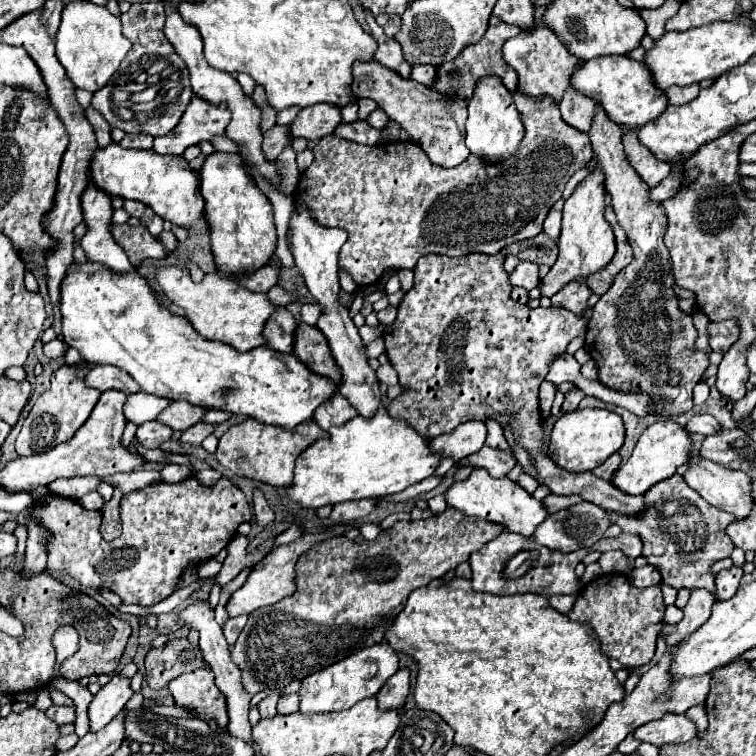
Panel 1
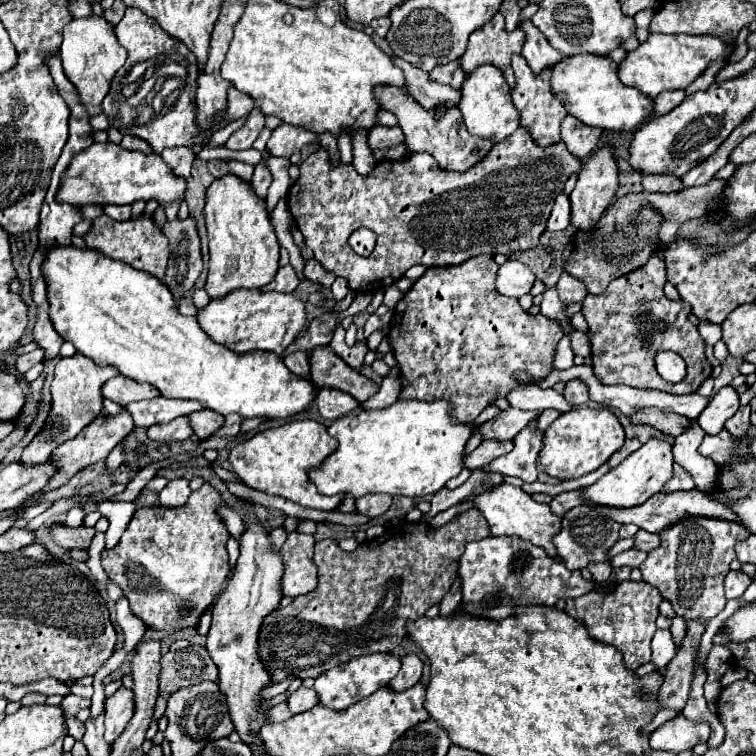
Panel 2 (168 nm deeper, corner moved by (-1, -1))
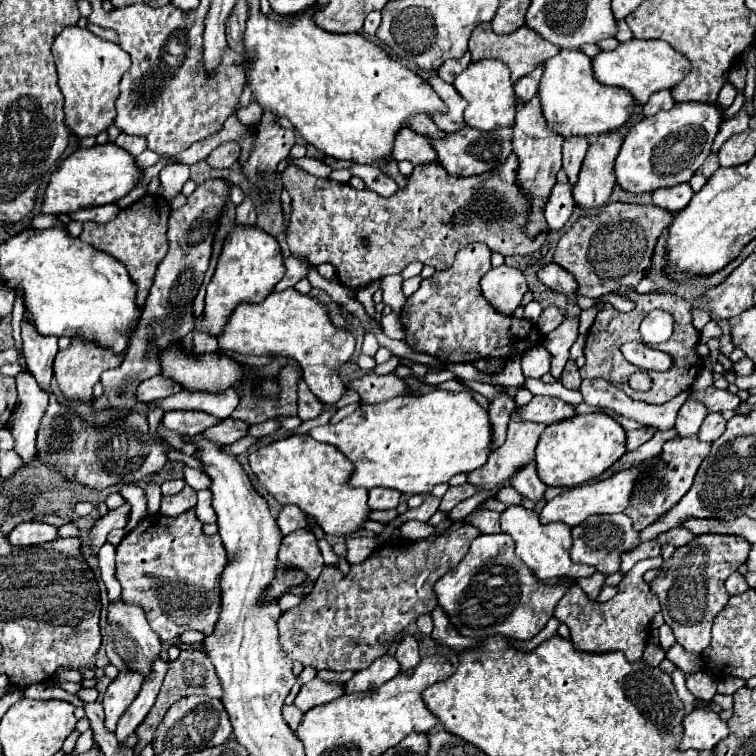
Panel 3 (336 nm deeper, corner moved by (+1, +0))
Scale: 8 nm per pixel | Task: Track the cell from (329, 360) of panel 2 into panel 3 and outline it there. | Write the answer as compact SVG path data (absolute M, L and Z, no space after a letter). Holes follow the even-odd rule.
M366 374L358 380L350 380L346 388L358 392L362 404L376 404L382 400L390 400L398 394L408 394L404 380L394 374L386 374L386 376Z

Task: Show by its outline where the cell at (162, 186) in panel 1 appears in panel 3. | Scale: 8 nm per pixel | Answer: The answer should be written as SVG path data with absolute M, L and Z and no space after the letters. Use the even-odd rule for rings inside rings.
M114 142L96 144L90 148L78 148L52 174L44 194L42 212L70 214L76 212L78 208L112 204L124 198L130 190L134 190L142 182L142 178L144 178L144 168L136 164L132 154L118 148Z

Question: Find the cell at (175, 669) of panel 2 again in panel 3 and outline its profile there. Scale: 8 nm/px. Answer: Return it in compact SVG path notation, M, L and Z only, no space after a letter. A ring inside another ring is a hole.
M186 648L182 650L182 654L176 658L176 660L168 660L168 670L166 670L166 676L164 676L164 682L162 682L162 688L160 688L160 694L150 710L150 714L146 716L146 720L142 722L142 726L138 726L138 746L134 748L134 752L138 754L146 744L152 742L154 738L154 732L158 728L158 724L162 722L168 706L172 706L178 698L186 696L186 694L206 694L210 698L220 698L222 696L222 688L218 686L218 676L214 674L214 666L210 662L210 658L206 658L206 654L200 650L200 648Z

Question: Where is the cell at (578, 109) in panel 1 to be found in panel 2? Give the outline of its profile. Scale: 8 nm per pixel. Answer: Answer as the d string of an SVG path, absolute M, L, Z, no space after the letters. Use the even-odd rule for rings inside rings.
M568 115L562 123L562 141L566 143L568 151L572 155L576 155L576 159L580 159L580 161L586 159L594 151L600 135L602 135L600 129L588 127L588 125L580 123L578 119L574 119L572 115Z

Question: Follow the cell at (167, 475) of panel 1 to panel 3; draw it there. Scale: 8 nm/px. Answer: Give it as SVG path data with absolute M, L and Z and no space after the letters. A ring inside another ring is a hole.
M186 484L184 490L180 490L178 494L174 494L174 496L162 496L162 508L160 508L160 512L166 514L166 516L176 516L180 512L190 510L192 506L196 506L196 490Z

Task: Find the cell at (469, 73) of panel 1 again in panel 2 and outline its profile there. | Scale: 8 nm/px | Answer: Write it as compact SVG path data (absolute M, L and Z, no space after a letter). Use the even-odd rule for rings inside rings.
M494 15L492 21L488 21L484 27L476 29L470 35L470 43L466 53L460 57L460 63L466 73L472 73L478 65L490 63L500 67L510 87L516 85L514 73L512 73L512 55L518 55L524 45L524 31L518 27L516 31L508 33L504 29L504 17Z

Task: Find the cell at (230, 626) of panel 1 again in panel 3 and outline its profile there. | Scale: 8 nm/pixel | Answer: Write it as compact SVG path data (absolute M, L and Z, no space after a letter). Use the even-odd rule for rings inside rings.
M314 582L310 584L310 589L308 588L305 589L304 593L302 593L300 596L296 596L291 593L286 593L285 595L283 595L278 601L282 612L285 612L286 610L289 610L290 608L293 608L297 606L298 604L300 604L304 596L307 596L312 591L313 587L314 587Z

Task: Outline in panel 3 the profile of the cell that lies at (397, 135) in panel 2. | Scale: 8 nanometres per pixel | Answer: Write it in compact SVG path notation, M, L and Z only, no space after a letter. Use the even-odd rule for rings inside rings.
M402 128L402 130L398 130L398 134L394 138L392 158L398 162L410 160L412 164L426 164L426 162L436 160L436 152L424 136L416 134L410 128Z

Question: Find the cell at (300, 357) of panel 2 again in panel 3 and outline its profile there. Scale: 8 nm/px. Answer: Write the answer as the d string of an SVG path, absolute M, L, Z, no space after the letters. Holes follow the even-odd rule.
M304 378L298 380L298 418L300 420L310 420L316 418L322 412L322 402L314 398L310 388L306 386Z

